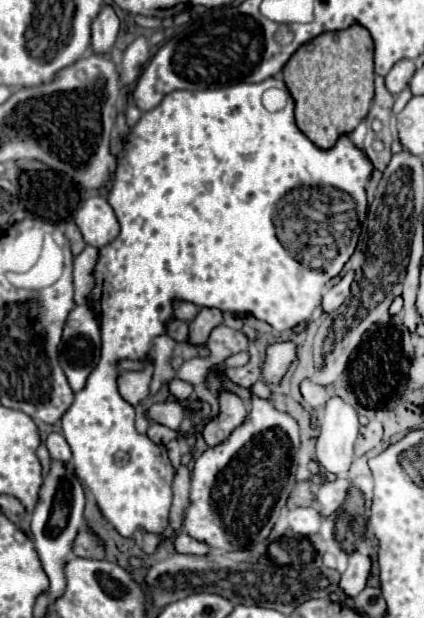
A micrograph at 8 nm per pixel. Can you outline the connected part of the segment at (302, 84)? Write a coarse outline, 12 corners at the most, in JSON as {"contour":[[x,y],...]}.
{"contour":[[321,33],[283,67],[297,127],[331,149],[367,117],[373,41]]}

